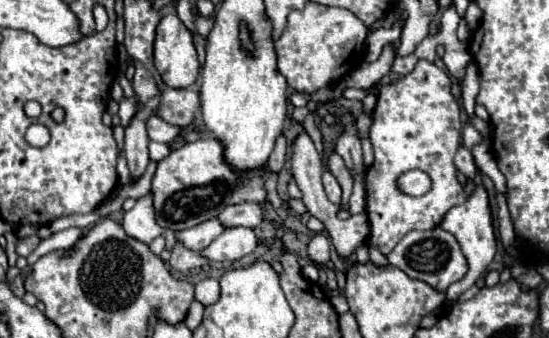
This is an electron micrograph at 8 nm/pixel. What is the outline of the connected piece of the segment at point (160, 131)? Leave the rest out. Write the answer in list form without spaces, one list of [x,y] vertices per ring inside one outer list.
[[[150,116],[148,120],[148,136],[150,140],[154,142],[172,142],[176,136],[182,134],[182,126],[174,126],[174,124],[168,124],[166,120],[162,120],[160,116]]]

